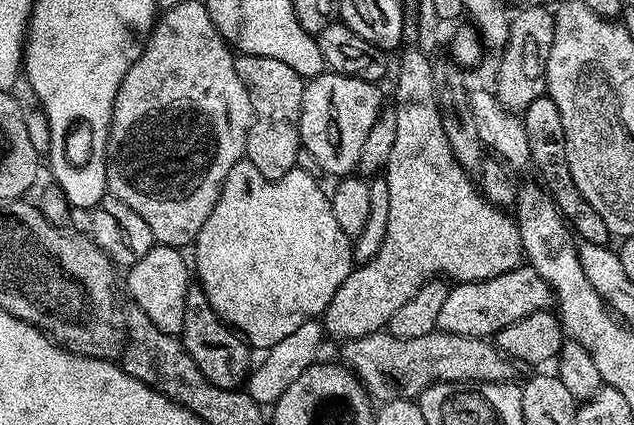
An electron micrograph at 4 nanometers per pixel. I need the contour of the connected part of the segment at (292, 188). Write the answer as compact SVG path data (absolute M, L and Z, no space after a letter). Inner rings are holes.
M245 158L235 159L231 163L228 174L222 179L220 198L216 206L212 206L212 214L208 214L208 222L204 222L204 226L194 239L192 251L194 251L192 268L196 273L197 283L205 288L212 310L216 310L218 317L241 333L255 349L262 348L261 350L268 350L276 342L280 342L280 338L288 338L292 330L296 330L306 321L321 317L325 313L328 302L332 302L332 294L340 290L340 282L344 282L344 278L348 278L348 274L356 266L352 237L344 234L344 230L340 230L335 216L332 215L329 195L325 191L318 192L317 182L308 173L295 170L284 174L278 181L266 180L264 174L260 174L260 170L256 170L256 166L252 166L252 162Z

